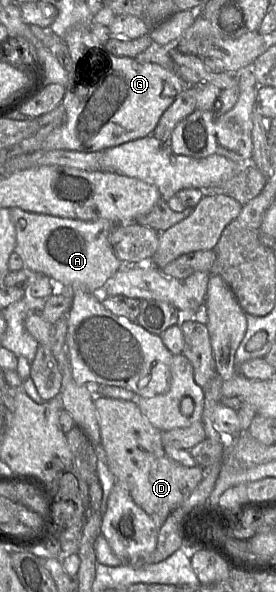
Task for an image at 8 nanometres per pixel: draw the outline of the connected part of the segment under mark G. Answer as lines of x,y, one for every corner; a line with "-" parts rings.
108,55
109,59
106,59
107,63
103,63
105,67
100,68
100,71
105,70
101,77
97,81
83,82
80,80
78,73
71,71
71,75
68,76
68,82
66,85
66,92
61,102
62,106
65,108
66,120
63,125
48,134
39,151
48,150
71,150
71,151
81,151
81,152
95,152
104,151
108,148
116,147
126,142
130,142
136,139
140,139
149,135
152,135
155,127
157,126
161,116
166,111
166,109
174,102
176,97
185,89
185,82
172,70
166,69
158,64
150,62
139,62
136,58
131,57
117,57
114,55

